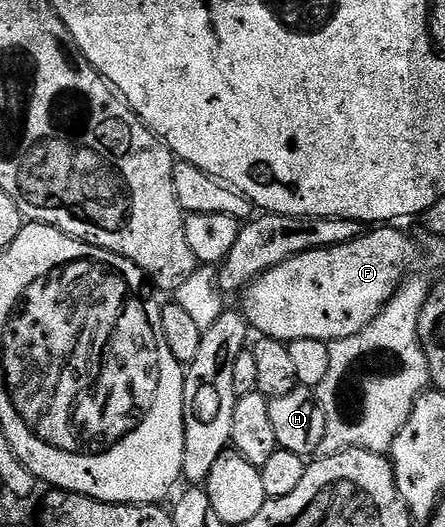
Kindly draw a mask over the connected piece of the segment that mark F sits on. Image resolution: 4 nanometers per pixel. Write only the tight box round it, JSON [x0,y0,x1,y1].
[242,225,417,341]

